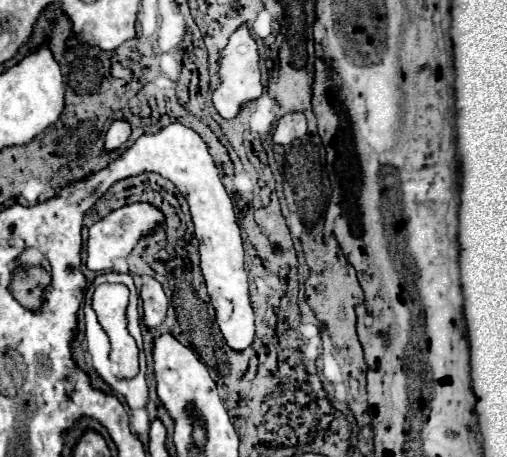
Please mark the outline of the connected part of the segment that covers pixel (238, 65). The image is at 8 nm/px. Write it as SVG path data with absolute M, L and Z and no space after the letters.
M242 23L230 37L230 43L226 45L226 49L220 53L220 71L218 71L222 83L220 87L214 91L212 101L214 107L218 109L218 113L224 119L234 119L244 105L256 101L262 91L264 91L264 83L262 83L262 71L260 71L260 55L258 55L258 45L248 29L246 23Z

